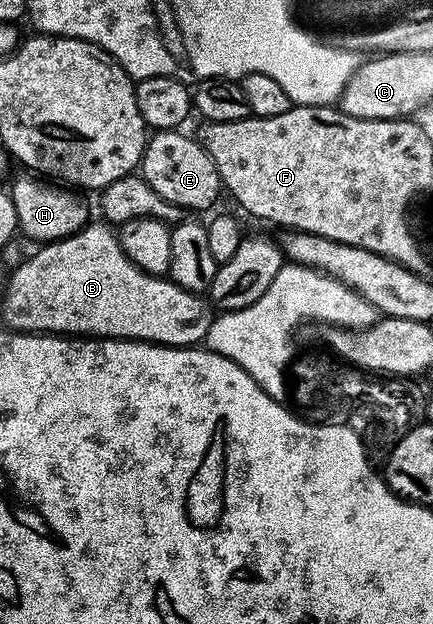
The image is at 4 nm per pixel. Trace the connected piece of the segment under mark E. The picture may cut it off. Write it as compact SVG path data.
M183 130L155 132L143 151L141 175L146 184L153 186L153 190L165 198L165 202L173 202L173 206L191 214L203 214L199 212L218 202L219 192L221 196L224 187L217 166L213 166L213 158L209 158L194 135L186 136L185 133Z

